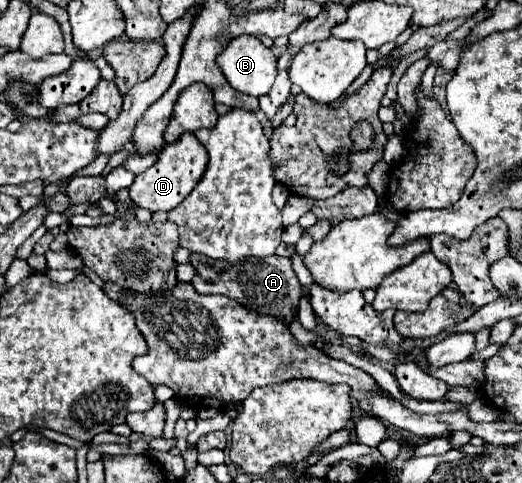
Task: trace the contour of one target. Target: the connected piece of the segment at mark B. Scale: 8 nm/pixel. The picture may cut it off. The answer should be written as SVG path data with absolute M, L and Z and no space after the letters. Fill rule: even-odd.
M248 34L232 38L226 50L218 56L218 66L234 90L240 90L250 96L266 94L276 78L276 56L256 36L248 36Z

